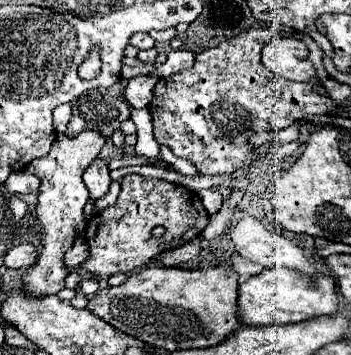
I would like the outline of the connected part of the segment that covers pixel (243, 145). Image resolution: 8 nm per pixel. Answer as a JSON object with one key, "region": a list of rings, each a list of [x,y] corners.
{"region":[[[269,27],[249,29],[241,35],[235,35],[223,41],[219,47],[205,49],[195,57],[195,65],[187,71],[159,79],[153,89],[153,101],[149,111],[153,115],[153,133],[157,143],[169,145],[177,157],[189,159],[199,173],[205,175],[229,175],[239,169],[247,171],[249,165],[257,159],[247,139],[255,131],[263,129],[285,129],[293,125],[291,117],[297,115],[323,115],[335,107],[335,101],[329,95],[319,95],[315,91],[317,83],[297,83],[283,79],[271,73],[261,63],[261,49],[269,41]]]}

